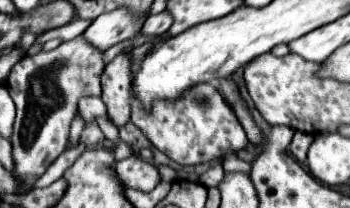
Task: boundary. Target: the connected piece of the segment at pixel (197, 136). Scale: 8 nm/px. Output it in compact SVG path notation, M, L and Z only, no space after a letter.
M210 84L194 86L190 92L186 92L186 96L176 102L154 102L150 114L146 114L134 100L130 120L148 136L148 140L158 150L162 150L168 158L182 166L210 162L222 158L228 150L238 152L248 144L246 132L236 114L226 104L224 96Z

